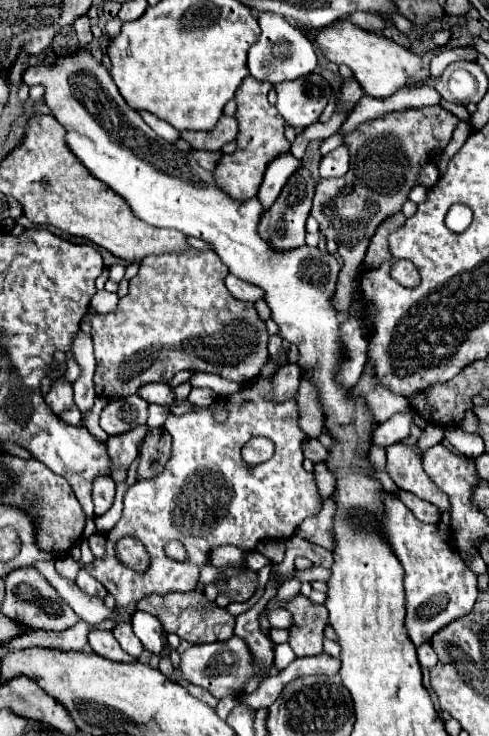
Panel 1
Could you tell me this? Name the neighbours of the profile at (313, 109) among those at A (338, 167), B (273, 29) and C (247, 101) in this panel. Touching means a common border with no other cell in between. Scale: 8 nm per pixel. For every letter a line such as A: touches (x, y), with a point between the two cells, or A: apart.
A: apart
B: touches (294, 79)
C: touches (281, 114)

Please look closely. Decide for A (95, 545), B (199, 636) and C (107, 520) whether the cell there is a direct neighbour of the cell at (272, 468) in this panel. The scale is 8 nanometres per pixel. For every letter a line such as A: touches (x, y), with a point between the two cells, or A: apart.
A: touches (105, 549)
B: touches (165, 592)
C: touches (122, 508)

